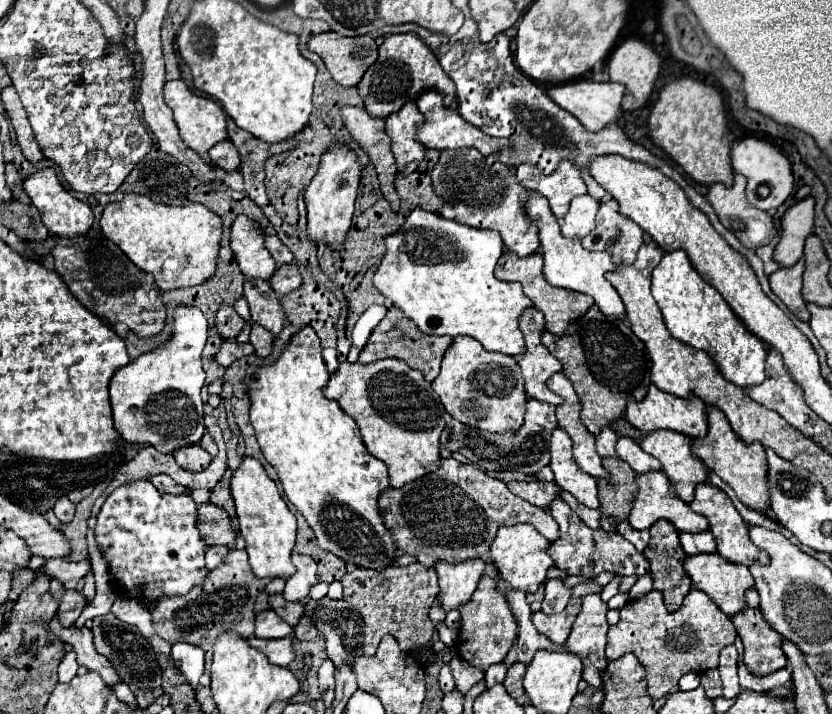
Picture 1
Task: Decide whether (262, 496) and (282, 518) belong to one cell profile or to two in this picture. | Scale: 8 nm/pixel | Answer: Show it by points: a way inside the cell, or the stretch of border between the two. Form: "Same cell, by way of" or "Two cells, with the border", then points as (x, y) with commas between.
Same cell, by way of (271, 516)

